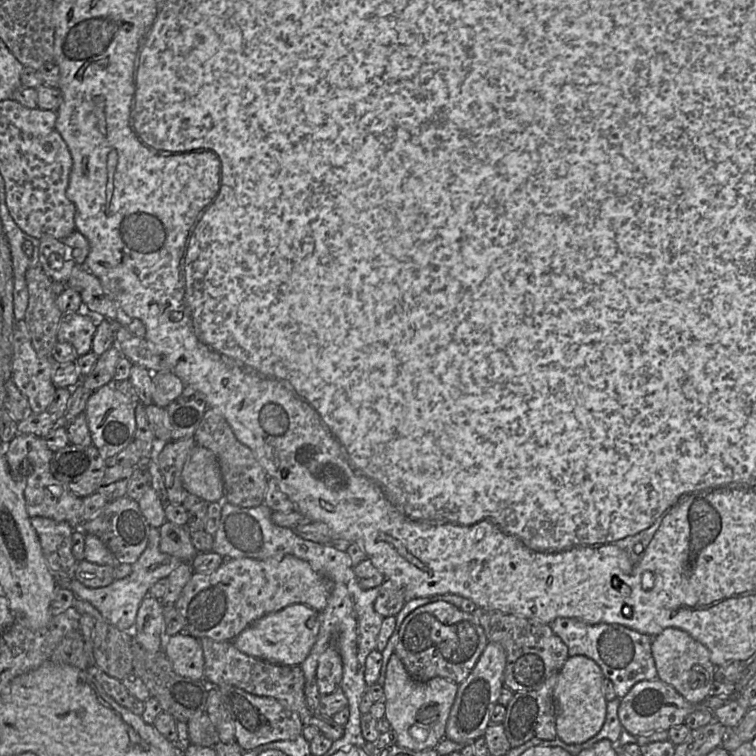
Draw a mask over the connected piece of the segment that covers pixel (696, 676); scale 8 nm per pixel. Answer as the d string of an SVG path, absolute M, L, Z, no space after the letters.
M666 628L652 639L651 651L658 678L671 685L687 701L699 703L712 692L715 665L710 660L709 649L679 628Z

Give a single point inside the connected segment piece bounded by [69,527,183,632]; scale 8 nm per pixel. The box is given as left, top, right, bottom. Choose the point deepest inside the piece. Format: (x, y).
(119, 602)

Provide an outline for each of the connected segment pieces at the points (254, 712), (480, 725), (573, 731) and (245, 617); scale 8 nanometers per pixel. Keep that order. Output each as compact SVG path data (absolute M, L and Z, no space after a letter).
M229 684L215 687L232 718L235 740L243 751L249 751L274 741L294 739L302 734L303 723L298 714L283 706L278 700L272 697L257 696Z
M488 642L468 677L458 685L446 725L446 738L460 744L468 744L484 735L490 723L491 712L498 703L504 685L505 665L506 652L503 646L496 642Z
M584 655L569 656L559 671L553 697L557 737L564 743L581 744L602 728L608 702L602 689L604 678L598 664Z
M293 555L266 560L229 558L211 573L194 572L174 605L184 618L184 632L198 639L207 637L214 641L232 641L256 620L294 603L305 604L321 612L327 605L331 591L330 581L316 573L307 561Z

